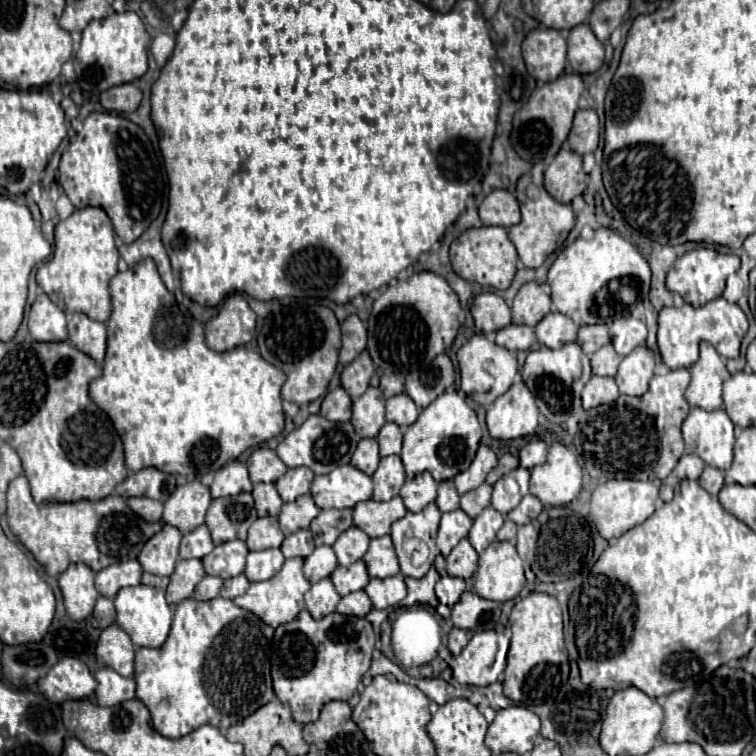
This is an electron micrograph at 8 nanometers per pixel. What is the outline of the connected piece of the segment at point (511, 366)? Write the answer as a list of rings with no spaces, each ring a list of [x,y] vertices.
[[[475,335],[457,351],[457,361],[461,369],[461,389],[471,397],[475,403],[489,407],[497,397],[501,397],[513,383],[513,377],[519,371],[515,353],[507,351],[505,347],[497,345],[495,341],[487,339],[485,335]]]

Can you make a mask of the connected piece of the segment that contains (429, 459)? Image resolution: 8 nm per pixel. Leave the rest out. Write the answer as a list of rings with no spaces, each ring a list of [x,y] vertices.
[[[447,391],[439,395],[427,409],[421,411],[419,419],[405,429],[401,459],[405,465],[407,477],[429,471],[435,481],[453,479],[457,473],[465,471],[475,459],[477,447],[481,441],[481,425],[477,421],[475,411],[467,405],[467,401],[455,393]]]

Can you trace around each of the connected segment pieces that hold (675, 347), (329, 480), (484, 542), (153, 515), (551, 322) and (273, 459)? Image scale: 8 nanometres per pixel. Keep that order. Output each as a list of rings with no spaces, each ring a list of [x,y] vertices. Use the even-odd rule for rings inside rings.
[[[717,297],[701,307],[693,307],[685,303],[683,307],[663,307],[659,311],[659,331],[657,331],[657,345],[663,363],[669,369],[681,369],[681,367],[691,367],[697,361],[699,353],[699,343],[709,341],[719,355],[725,359],[735,359],[739,357],[739,347],[741,339],[745,337],[749,329],[747,315],[737,303],[729,303],[725,297]]]
[[[341,465],[329,475],[317,475],[311,495],[319,509],[353,509],[359,501],[371,499],[373,481],[353,465]]]
[[[493,507],[483,509],[483,513],[475,517],[473,527],[469,531],[469,541],[477,553],[487,549],[497,539],[497,531],[501,529],[501,525],[503,525],[503,515]]]
[[[131,497],[131,499],[127,499],[127,505],[135,513],[139,513],[139,517],[143,517],[149,523],[161,521],[161,515],[163,515],[163,503],[161,501],[155,501],[149,497]]]
[[[549,313],[537,323],[535,335],[539,343],[547,345],[549,349],[559,349],[565,343],[577,341],[577,325],[563,313]]]
[[[255,449],[249,457],[249,477],[253,483],[275,483],[285,471],[287,465],[273,449]]]

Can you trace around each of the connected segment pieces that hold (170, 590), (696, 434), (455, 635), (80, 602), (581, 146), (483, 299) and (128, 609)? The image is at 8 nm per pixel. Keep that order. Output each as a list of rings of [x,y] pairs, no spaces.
[[[187,559],[177,561],[177,567],[171,575],[171,583],[167,587],[167,601],[169,603],[181,603],[183,599],[193,597],[193,591],[197,583],[205,577],[205,569],[201,559]]]
[[[691,407],[687,419],[683,421],[685,451],[699,455],[707,465],[727,471],[733,461],[733,423],[725,409],[705,411],[701,407]]]
[[[451,629],[451,633],[449,633],[449,643],[447,643],[447,647],[449,647],[449,651],[453,653],[453,655],[459,655],[459,651],[467,645],[467,641],[471,639],[471,631],[465,631],[465,629]]]
[[[69,565],[67,571],[59,575],[59,587],[67,615],[73,621],[83,621],[93,613],[99,593],[95,589],[95,573],[87,565]]]
[[[593,109],[577,111],[573,129],[569,133],[569,145],[575,153],[593,153],[597,147],[597,113]]]
[[[481,293],[473,299],[471,315],[483,333],[497,333],[511,325],[511,309],[497,293]]]
[[[137,585],[137,587],[123,587],[115,597],[115,609],[117,609],[117,625],[123,627],[133,645],[137,647],[161,647],[169,635],[173,613],[169,609],[169,603],[165,601],[165,591],[149,585]]]

